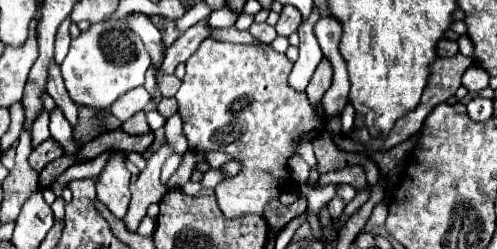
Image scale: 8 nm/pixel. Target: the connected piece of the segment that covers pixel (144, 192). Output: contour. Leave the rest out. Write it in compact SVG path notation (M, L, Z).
M170 144L163 145L156 154L150 156L150 160L148 160L146 168L140 172L138 180L130 184L132 200L130 200L128 214L124 218L124 224L130 232L136 232L140 220L146 216L146 208L154 202L160 202L162 196L168 192L168 188L160 180L160 166L173 152Z

